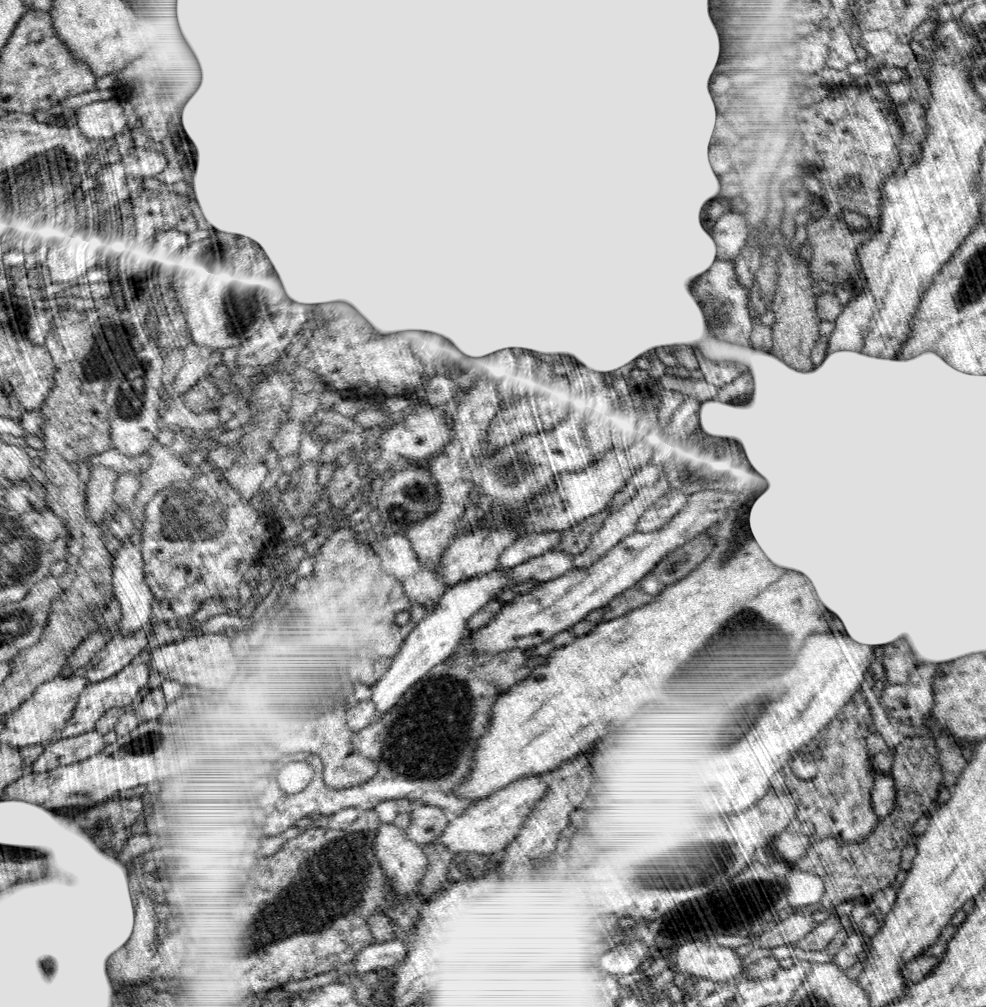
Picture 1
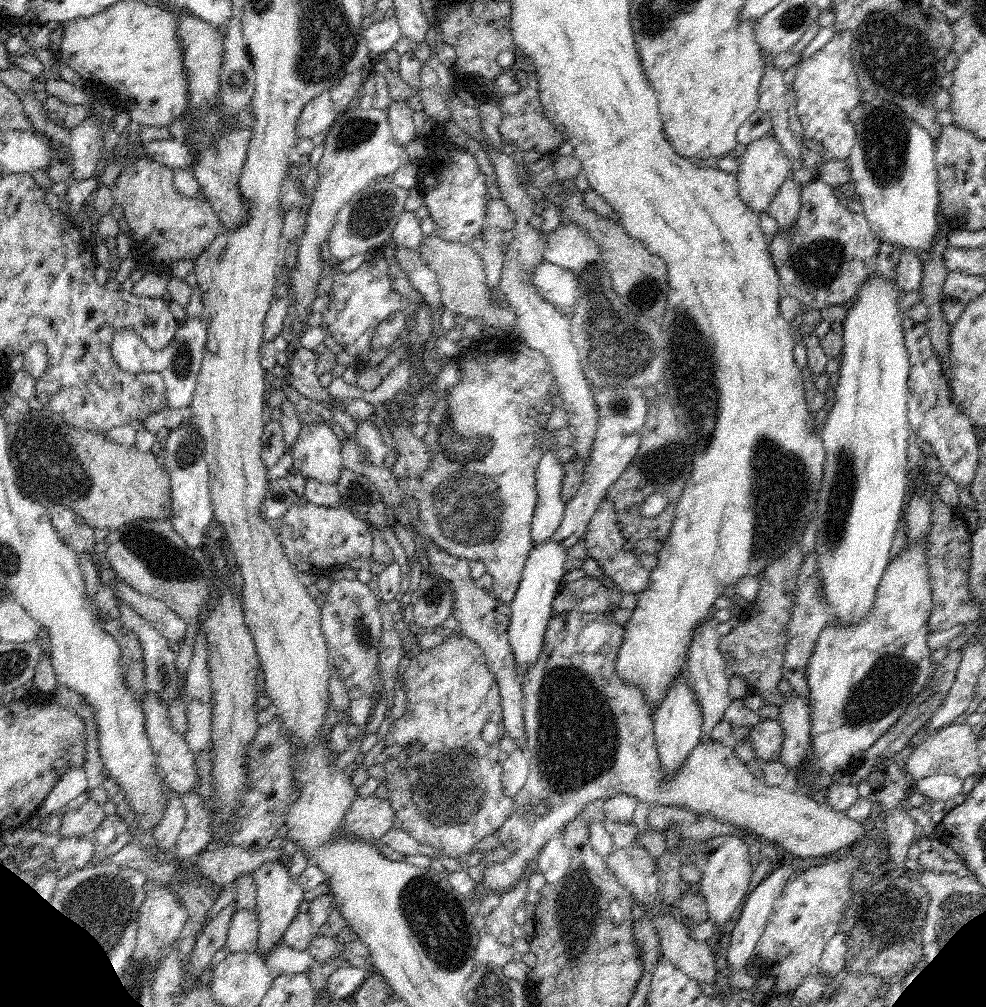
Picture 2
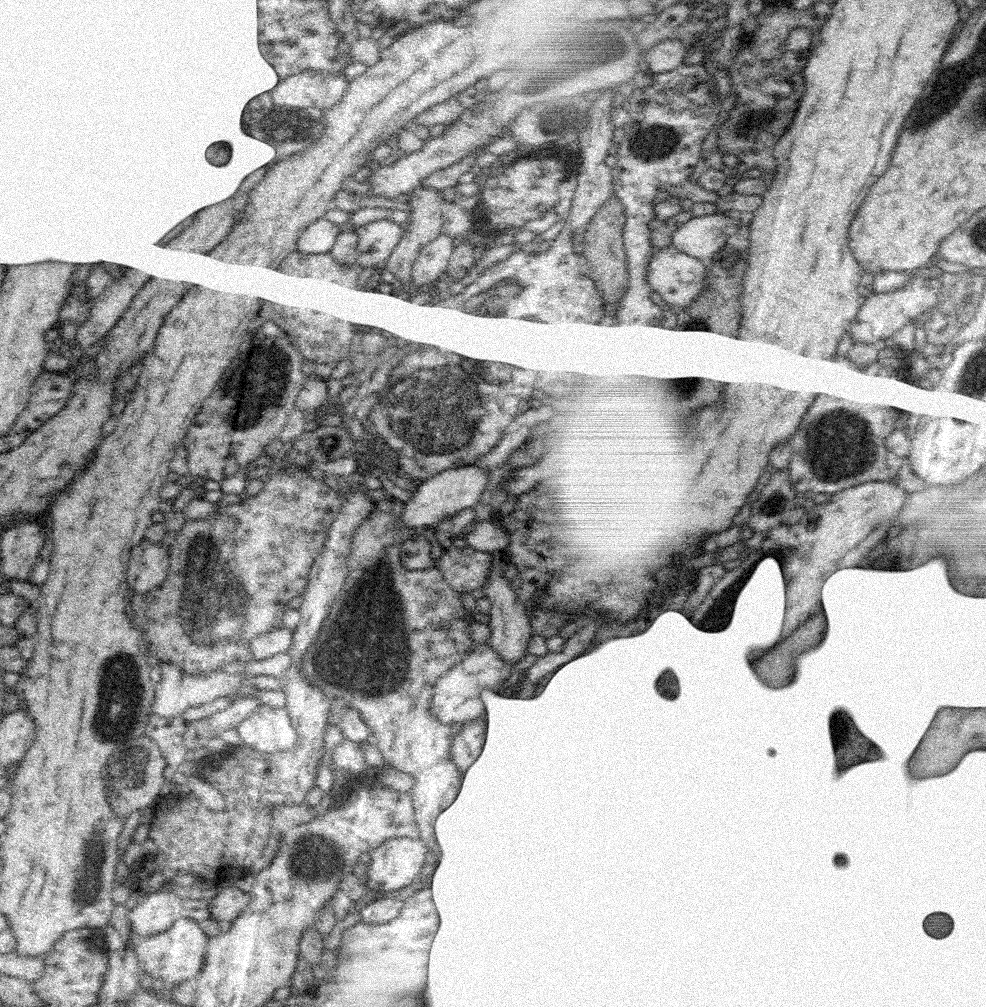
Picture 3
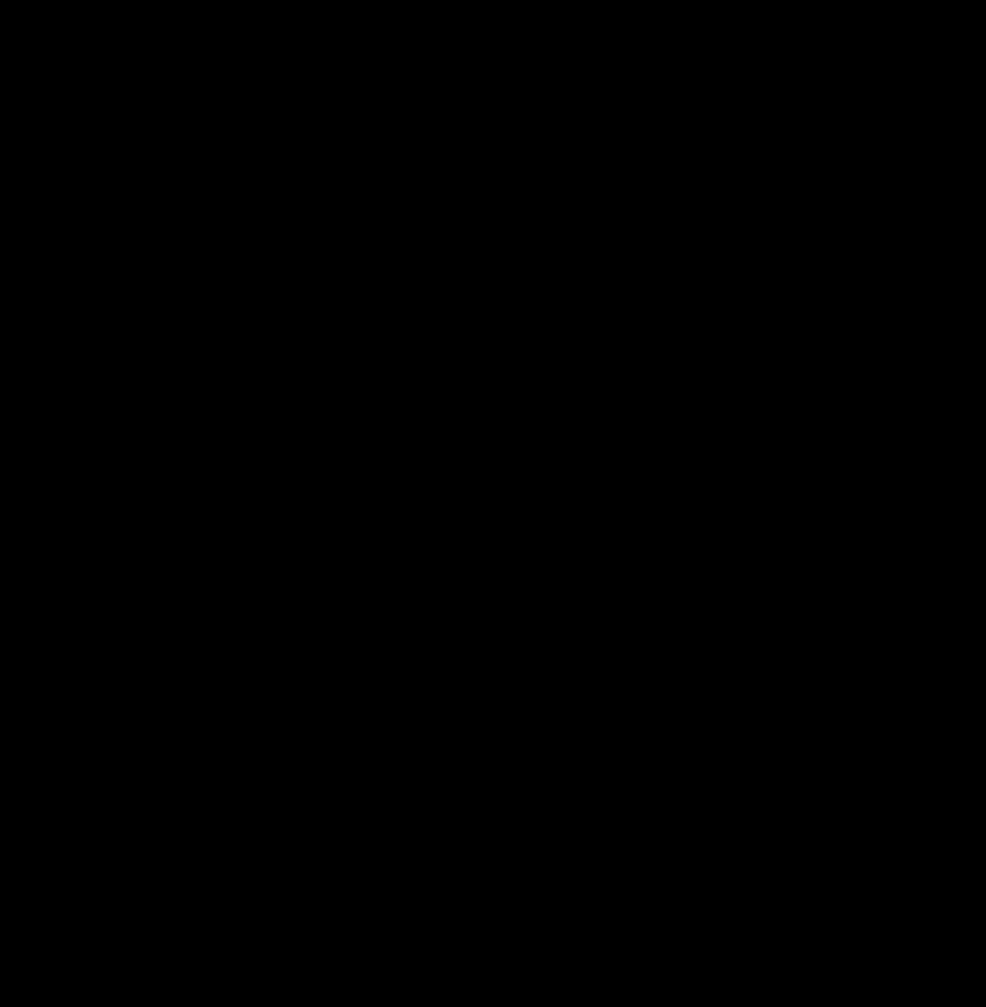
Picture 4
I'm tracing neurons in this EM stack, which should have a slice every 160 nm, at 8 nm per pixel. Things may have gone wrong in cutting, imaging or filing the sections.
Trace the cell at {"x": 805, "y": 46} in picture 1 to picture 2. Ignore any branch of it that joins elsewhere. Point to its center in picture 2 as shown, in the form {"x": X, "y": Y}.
{"x": 411, "y": 17}

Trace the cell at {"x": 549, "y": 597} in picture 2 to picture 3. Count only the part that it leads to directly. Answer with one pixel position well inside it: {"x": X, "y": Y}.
{"x": 443, "y": 495}

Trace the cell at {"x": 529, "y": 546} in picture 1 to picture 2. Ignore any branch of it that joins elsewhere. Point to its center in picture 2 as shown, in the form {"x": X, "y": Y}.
{"x": 551, "y": 508}

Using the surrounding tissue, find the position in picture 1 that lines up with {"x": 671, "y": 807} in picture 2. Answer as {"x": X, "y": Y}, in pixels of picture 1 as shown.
{"x": 477, "y": 845}

